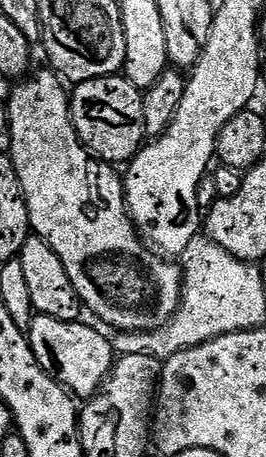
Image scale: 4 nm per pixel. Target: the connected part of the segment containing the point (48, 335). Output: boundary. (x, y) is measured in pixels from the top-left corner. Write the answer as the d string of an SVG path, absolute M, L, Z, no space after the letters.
M36 315L32 318L32 326L26 330L28 345L40 366L80 399L91 398L109 380L114 364L113 342L84 324L83 320L63 321Z

